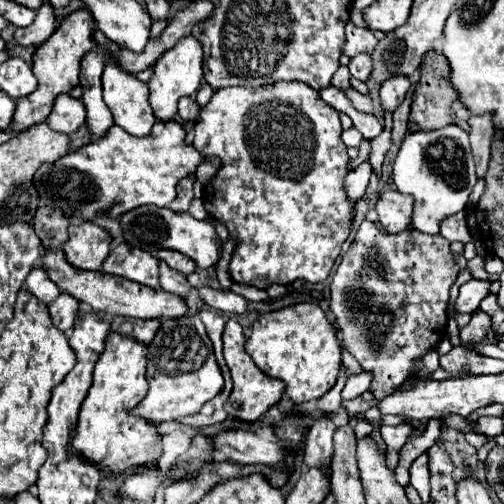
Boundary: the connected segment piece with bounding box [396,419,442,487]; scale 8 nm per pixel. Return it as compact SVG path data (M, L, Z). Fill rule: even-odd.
M430 419L426 422L426 431L412 438L412 433L400 451L400 461L396 465L396 481L406 487L410 483L408 469L412 462L422 453L428 453L428 449L438 441L441 434L442 423L438 419Z

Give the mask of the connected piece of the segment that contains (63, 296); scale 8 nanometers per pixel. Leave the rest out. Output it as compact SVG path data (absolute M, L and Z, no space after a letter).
M60 293L58 299L52 301L50 305L50 317L54 325L62 329L66 335L72 331L78 311L80 311L80 301L76 301L76 297L72 297L70 293Z

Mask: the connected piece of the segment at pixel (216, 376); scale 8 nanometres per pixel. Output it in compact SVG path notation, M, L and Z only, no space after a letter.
M198 315L162 321L156 337L148 345L146 379L150 383L148 395L130 413L154 423L180 421L182 417L196 415L204 403L222 391L224 379L212 353L212 341L208 341Z

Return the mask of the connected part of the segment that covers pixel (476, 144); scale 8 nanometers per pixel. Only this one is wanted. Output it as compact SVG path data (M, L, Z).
M492 113L472 115L468 123L470 123L470 143L472 143L474 161L476 161L476 173L478 177L484 177L490 161L490 141L496 133L494 117Z

